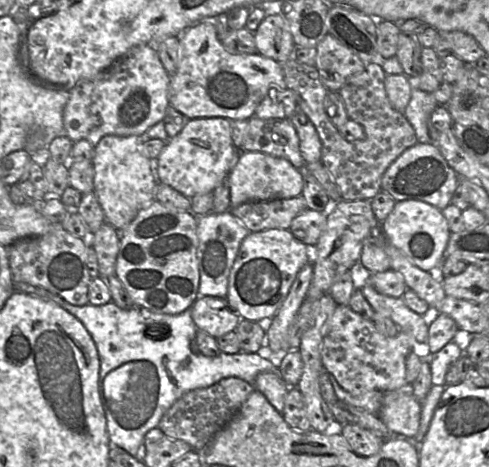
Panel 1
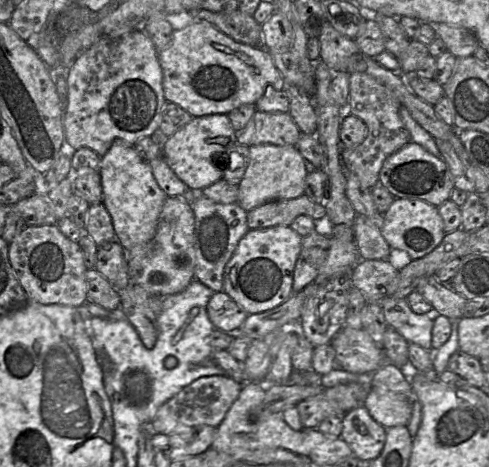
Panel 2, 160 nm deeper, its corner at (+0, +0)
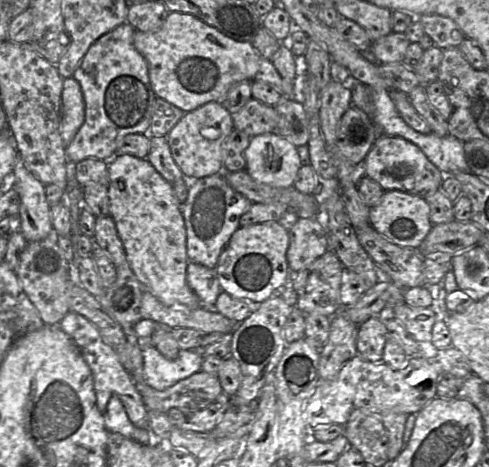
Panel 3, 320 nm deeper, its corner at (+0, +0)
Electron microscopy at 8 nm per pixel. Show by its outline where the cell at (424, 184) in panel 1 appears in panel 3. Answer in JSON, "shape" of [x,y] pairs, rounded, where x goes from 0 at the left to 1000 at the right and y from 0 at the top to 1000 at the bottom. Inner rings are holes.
{"shape":[[[779,287],[742,347],[744,375],[773,390],[789,409],[816,407],[869,422],[902,405],[908,370],[900,366],[845,304]]]}

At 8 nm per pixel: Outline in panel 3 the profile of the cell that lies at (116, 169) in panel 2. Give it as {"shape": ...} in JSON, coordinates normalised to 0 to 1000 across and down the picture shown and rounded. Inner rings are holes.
{"shape":[[[235,330],[221,345],[219,398],[223,463],[252,525],[268,578],[292,612],[333,651],[411,657],[405,634],[387,615],[380,580],[380,490],[372,441],[342,390],[301,340],[264,330]]]}

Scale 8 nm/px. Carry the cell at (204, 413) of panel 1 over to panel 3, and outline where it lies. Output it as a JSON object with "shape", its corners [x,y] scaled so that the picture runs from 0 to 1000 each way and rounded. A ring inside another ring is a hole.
{"shape":[[[409,794],[366,816],[356,827],[321,837],[301,820],[276,820],[303,880],[342,887],[350,876],[405,882],[440,863],[456,831],[446,803]]]}

